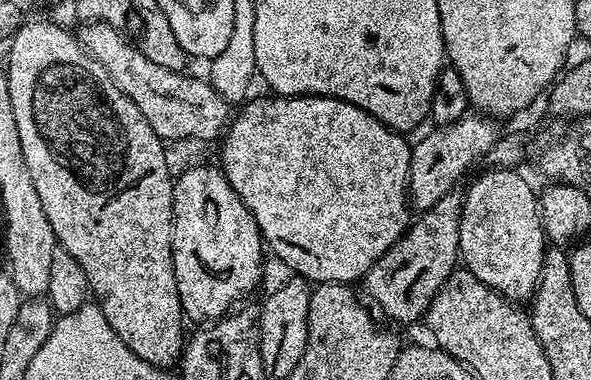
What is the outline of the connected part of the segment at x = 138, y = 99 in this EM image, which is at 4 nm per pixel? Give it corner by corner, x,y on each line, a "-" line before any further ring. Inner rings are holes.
93,22
79,32
79,39
89,55
111,74
113,81
121,87
123,94
139,106
139,114
147,118
151,130
162,141
177,139
201,139
213,142
226,131
231,120
231,106
209,84
208,79
193,77
185,72
166,70
164,66
155,66
151,58
141,53
136,43
128,44
122,33
109,24

